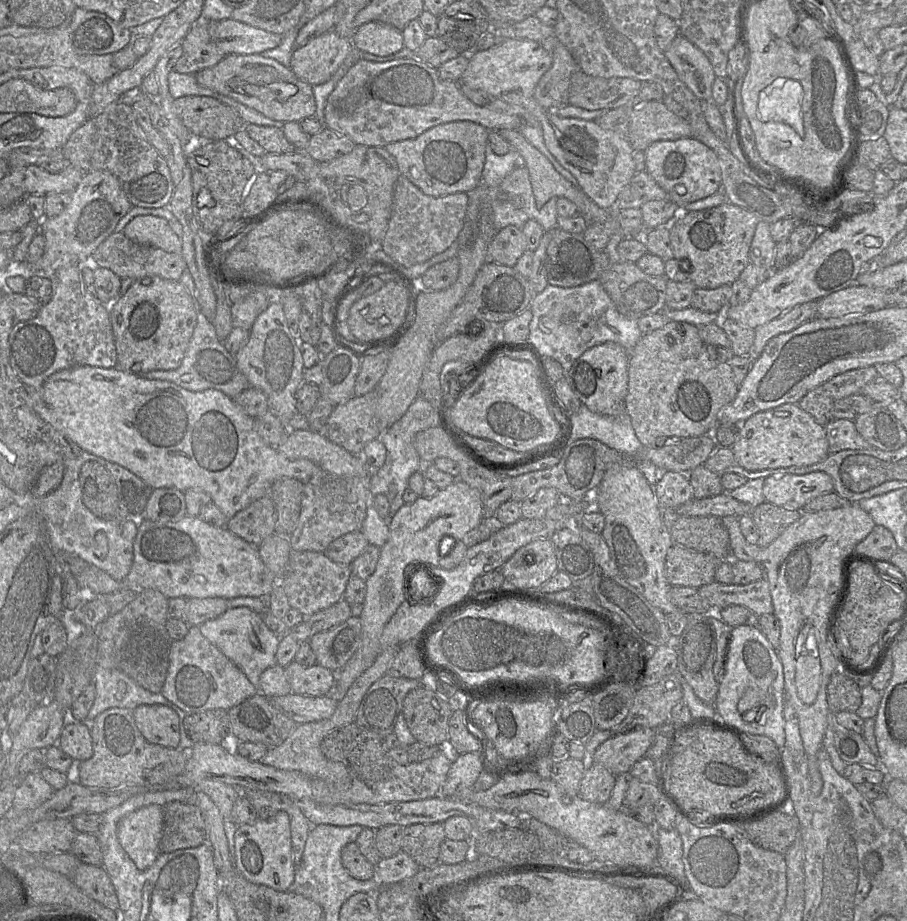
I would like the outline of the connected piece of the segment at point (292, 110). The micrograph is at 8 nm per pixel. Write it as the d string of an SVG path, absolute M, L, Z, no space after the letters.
M260 54L226 55L215 66L197 72L195 78L199 85L232 98L272 120L300 122L315 116L313 86L301 81L290 67Z

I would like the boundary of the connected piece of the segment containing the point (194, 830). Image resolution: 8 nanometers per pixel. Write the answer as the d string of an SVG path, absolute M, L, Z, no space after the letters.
M173 801L162 807L160 853L170 853L208 843L202 813L194 803Z

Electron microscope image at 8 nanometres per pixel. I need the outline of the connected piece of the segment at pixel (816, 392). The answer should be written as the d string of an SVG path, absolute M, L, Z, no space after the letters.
M874 366L858 368L835 375L806 393L798 405L818 423L826 425L831 418L834 403L844 397L861 394L863 387L876 378Z

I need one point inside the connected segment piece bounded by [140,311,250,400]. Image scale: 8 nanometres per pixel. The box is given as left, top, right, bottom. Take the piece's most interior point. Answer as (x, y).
(206, 364)

